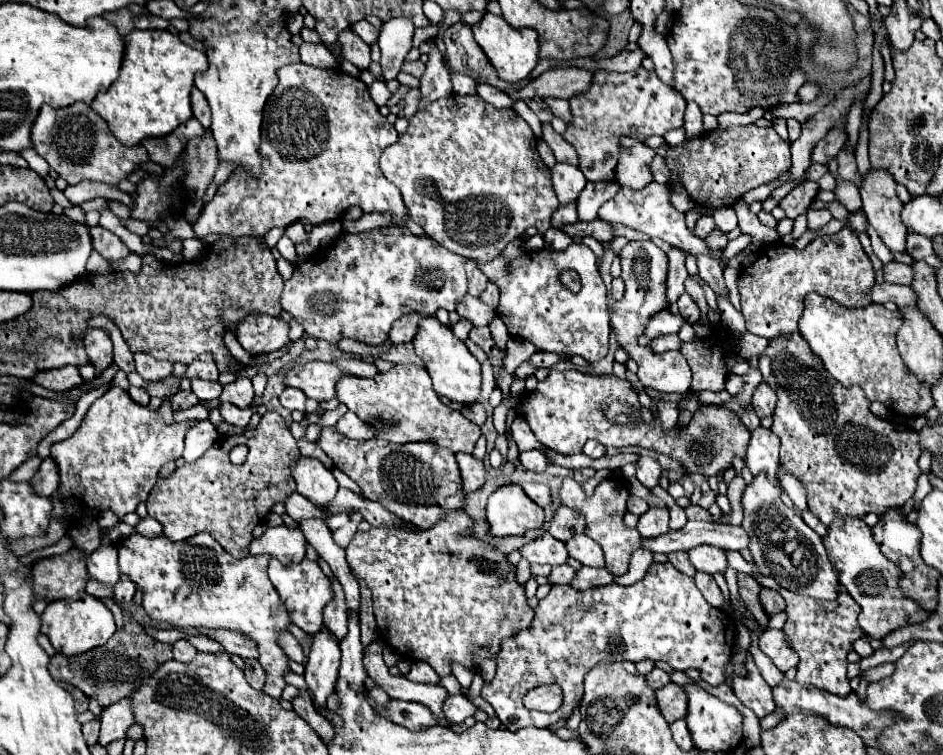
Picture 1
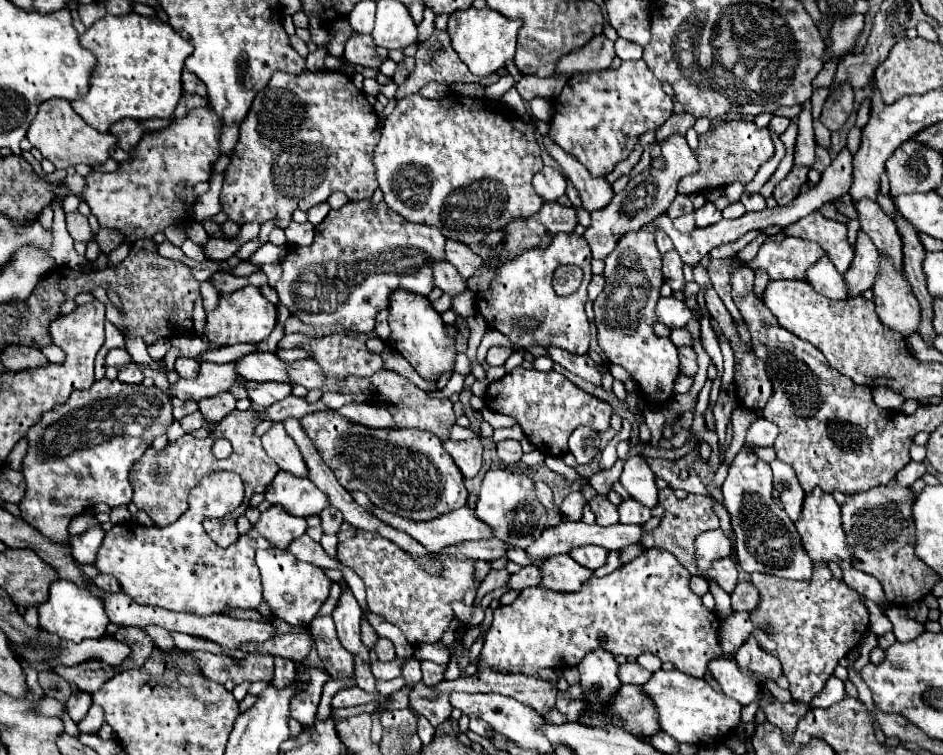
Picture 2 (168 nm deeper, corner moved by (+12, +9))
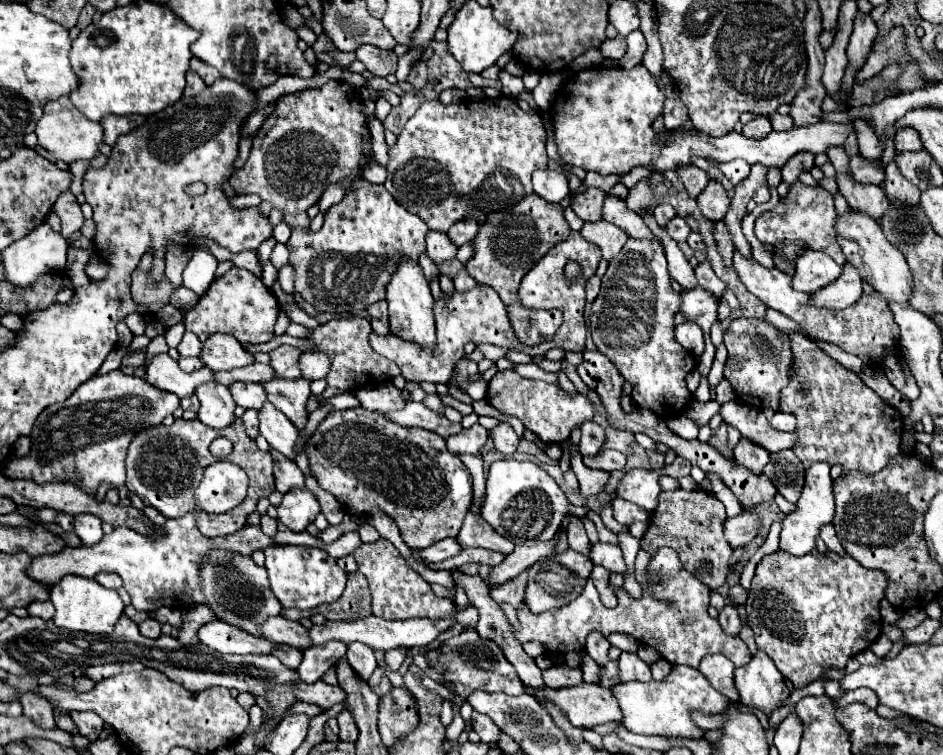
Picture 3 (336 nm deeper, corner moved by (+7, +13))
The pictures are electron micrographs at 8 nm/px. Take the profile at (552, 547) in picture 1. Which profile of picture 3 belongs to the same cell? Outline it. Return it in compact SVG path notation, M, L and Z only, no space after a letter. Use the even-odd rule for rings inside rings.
M444 538L428 548L422 548L420 550L420 558L424 560L424 564L430 564L430 562L442 562L450 556L456 556L460 552L460 544L456 542L456 538Z

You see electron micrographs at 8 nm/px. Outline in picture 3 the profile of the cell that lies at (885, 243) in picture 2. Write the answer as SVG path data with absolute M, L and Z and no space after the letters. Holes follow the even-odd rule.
M830 148L828 160L836 168L836 184L838 192L846 198L850 208L862 210L870 214L874 220L880 220L882 212L888 210L888 198L880 186L874 184L860 184L852 180L852 174L848 172L848 160L850 156L844 152L844 148Z

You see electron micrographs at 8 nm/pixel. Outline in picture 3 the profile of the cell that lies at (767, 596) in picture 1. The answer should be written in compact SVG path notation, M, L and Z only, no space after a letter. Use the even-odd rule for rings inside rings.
M736 584L734 588L730 588L730 592L728 592L728 598L730 598L730 602L732 604L736 604L736 606L740 606L740 604L744 604L746 602L746 598L748 598L748 592L740 586L740 584Z

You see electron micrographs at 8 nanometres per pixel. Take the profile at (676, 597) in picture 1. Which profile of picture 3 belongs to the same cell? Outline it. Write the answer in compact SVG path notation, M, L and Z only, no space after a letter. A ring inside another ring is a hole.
M660 548L652 556L652 560L648 564L648 574L650 576L658 574L662 582L654 584L650 580L650 588L644 590L644 596L640 600L632 600L624 592L624 588L614 588L614 592L618 596L618 606L614 610L604 608L592 580L586 582L582 594L574 602L570 602L562 608L554 608L554 610L542 612L542 614L532 614L528 610L528 606L524 604L524 608L518 612L520 634L516 632L516 638L522 644L528 640L538 640L548 648L548 652L566 654L572 650L582 650L584 640L592 630L598 630L604 636L612 634L612 632L622 632L622 634L634 636L640 644L652 646L670 664L684 664L684 666L698 668L700 660L706 654L724 654L728 660L732 660L734 666L748 664L750 652L748 652L746 644L738 636L736 638L726 636L722 632L718 620L712 620L708 616L710 590L682 568L678 554L672 548Z

